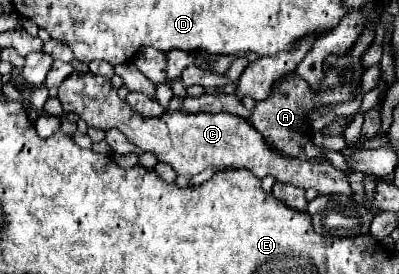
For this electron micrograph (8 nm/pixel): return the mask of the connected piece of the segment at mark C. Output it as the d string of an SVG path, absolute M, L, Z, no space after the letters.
M74 72L70 78L66 78L60 88L58 88L58 98L62 102L64 114L74 112L80 118L86 120L88 126L94 128L102 128L102 130L110 130L110 128L118 128L122 130L128 140L132 140L138 148L142 148L144 152L156 152L160 162L170 164L178 174L186 174L186 176L194 176L198 172L202 172L208 166L218 166L218 168L248 168L254 176L258 178L266 178L266 176L274 176L278 182L284 184L294 184L300 188L316 188L320 194L346 194L350 196L350 184L348 184L348 176L344 172L340 172L338 168L334 168L330 162L324 164L314 164L310 160L300 160L300 158L292 158L292 156L282 156L272 152L266 144L264 138L242 118L234 116L234 114L188 114L184 110L176 110L176 112L164 112L158 118L144 118L140 114L136 114L128 102L120 100L116 94L116 88L112 88L110 80L104 76L94 76L94 74L84 74L84 72Z

